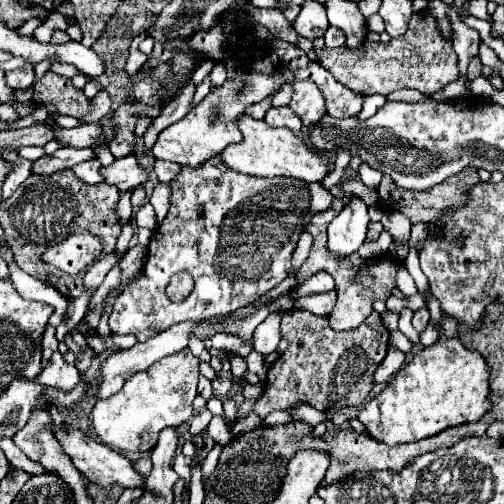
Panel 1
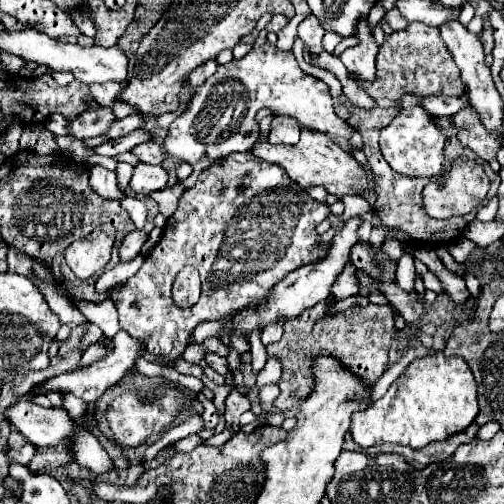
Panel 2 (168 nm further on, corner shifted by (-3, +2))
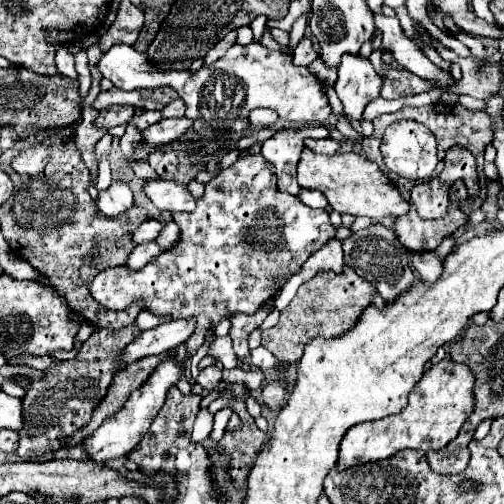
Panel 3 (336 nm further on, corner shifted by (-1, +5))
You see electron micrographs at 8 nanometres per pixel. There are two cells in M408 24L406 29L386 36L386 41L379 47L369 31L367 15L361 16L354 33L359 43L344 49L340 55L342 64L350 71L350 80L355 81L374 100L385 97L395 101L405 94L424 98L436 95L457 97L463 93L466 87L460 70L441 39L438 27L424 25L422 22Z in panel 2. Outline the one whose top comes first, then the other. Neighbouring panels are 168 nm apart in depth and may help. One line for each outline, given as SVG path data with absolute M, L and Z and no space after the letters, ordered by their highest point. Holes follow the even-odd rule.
M367 15L361 16L357 21L354 35L359 39L359 43L354 47L344 49L340 55L342 64L345 64L346 69L357 76L358 80L374 81L379 46L369 31Z
M422 22L408 24L406 29L386 36L386 41L379 47L374 81L358 80L353 73L349 73L350 80L355 81L374 100L385 97L395 101L405 94L424 98L436 95L457 97L463 93L466 87L460 70L441 39L438 27L424 25Z

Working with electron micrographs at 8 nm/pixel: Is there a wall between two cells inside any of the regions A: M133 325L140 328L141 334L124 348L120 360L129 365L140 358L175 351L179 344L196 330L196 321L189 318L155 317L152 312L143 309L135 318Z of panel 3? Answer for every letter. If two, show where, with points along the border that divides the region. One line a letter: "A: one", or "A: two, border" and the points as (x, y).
A: two, border (174, 319), (158, 325), (142, 331)

